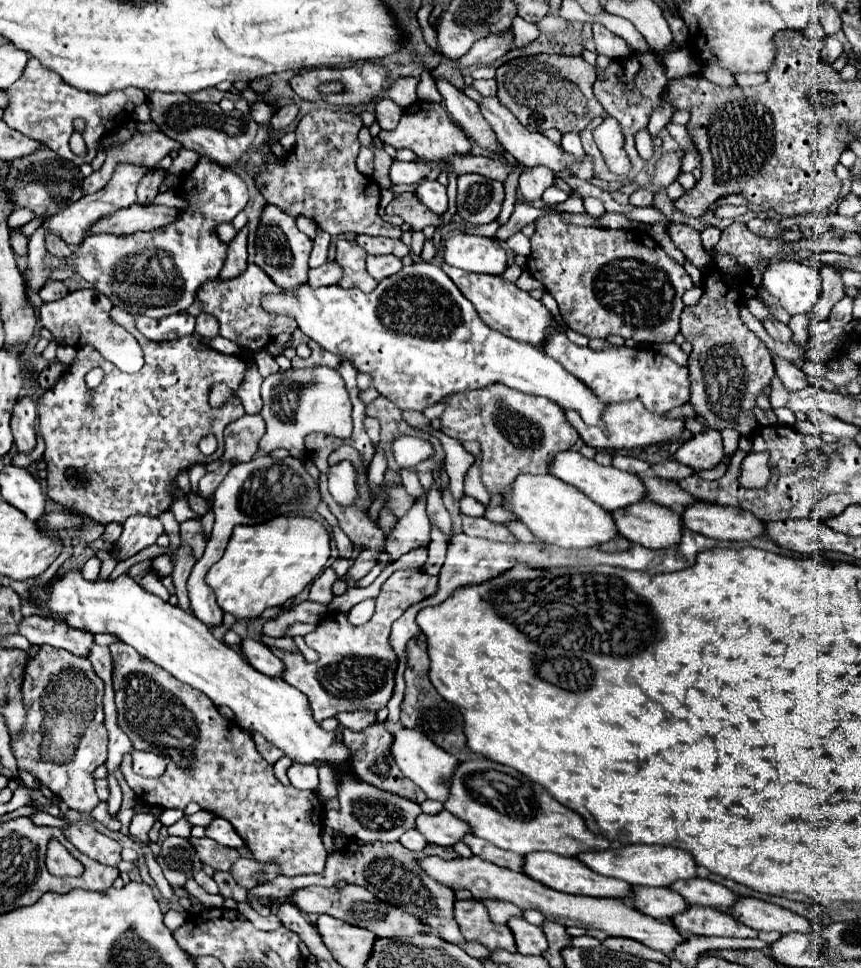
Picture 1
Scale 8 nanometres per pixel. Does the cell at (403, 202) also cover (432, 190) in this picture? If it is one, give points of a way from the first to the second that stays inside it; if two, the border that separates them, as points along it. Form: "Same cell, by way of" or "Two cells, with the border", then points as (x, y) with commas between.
Two cells, with the border (414, 193), (420, 200), (420, 203), (423, 203), (430, 211), (441, 216)

